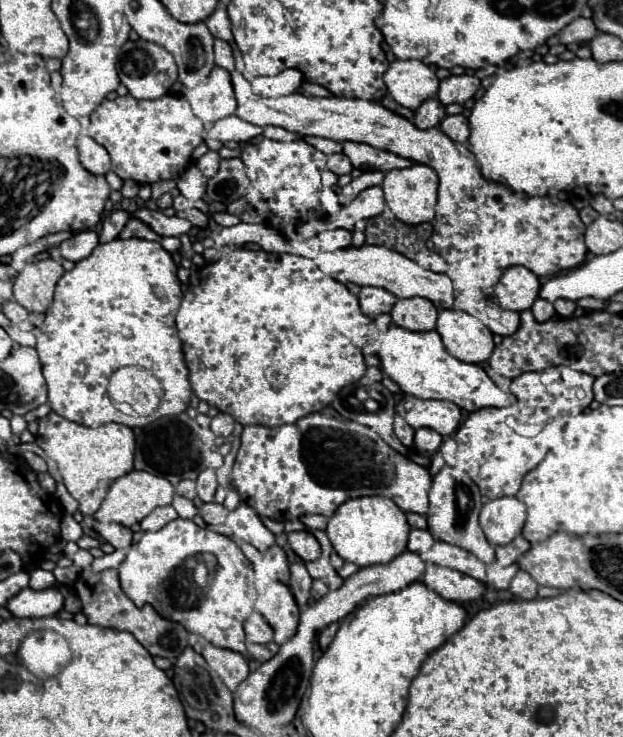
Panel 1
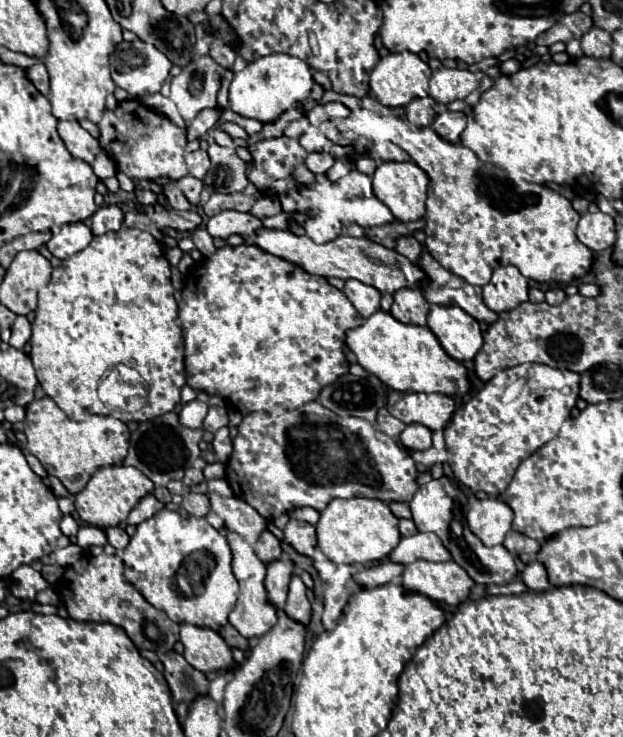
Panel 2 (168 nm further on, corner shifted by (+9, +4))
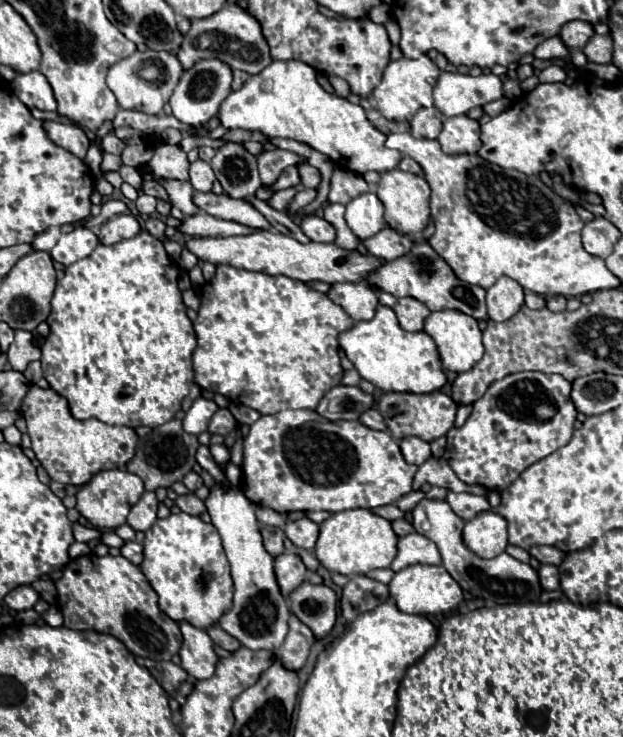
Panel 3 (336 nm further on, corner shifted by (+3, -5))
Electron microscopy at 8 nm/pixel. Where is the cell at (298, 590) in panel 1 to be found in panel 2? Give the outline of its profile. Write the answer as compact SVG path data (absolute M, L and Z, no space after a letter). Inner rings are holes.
M293 575L291 585L289 585L289 595L285 601L285 607L281 609L287 617L291 617L293 621L299 621L303 625L309 625L311 619L311 601L307 599L307 587L301 581L299 575Z

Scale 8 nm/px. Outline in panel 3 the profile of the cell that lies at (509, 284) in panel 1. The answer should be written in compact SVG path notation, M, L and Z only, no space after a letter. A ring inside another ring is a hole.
M501 276L489 290L487 290L487 310L489 318L495 322L505 322L519 312L525 304L523 288L517 280L509 276Z

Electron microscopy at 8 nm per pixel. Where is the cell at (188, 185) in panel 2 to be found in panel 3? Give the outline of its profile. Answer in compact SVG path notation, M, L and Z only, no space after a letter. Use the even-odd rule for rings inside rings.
M195 192L193 194L193 204L215 216L215 218L221 218L221 220L233 220L233 222L239 222L239 224L245 224L253 230L269 230L271 224L267 222L267 218L257 212L247 200L233 200L233 198L227 198L227 194L221 194L221 196L215 196L213 192Z

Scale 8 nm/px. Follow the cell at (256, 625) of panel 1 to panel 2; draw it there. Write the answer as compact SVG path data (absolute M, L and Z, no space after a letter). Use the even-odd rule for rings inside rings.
M229 531L229 533L227 533L227 541L229 541L231 553L233 553L233 559L231 559L233 575L235 575L235 579L239 579L239 585L241 585L239 599L237 599L237 603L235 603L235 609L229 613L227 621L229 621L229 625L235 627L245 639L261 637L263 633L267 633L267 631L277 623L277 609L275 609L273 603L269 601L267 589L265 589L265 563L255 555L253 547L241 539L241 535Z

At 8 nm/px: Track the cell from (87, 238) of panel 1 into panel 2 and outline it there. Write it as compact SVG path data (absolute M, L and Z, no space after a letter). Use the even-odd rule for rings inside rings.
M69 223L69 225L63 225L61 229L53 231L51 239L45 243L49 253L57 259L67 259L71 257L73 253L85 249L93 239L93 233L91 229L85 225L85 223Z

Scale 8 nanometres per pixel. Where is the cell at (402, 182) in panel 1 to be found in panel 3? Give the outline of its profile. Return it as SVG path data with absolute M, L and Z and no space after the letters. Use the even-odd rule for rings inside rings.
M399 168L387 170L387 172L381 174L381 180L377 184L375 194L383 202L387 224L393 230L397 230L401 234L419 234L429 224L429 194L431 194L431 188L429 188L429 184L423 176L403 172Z

